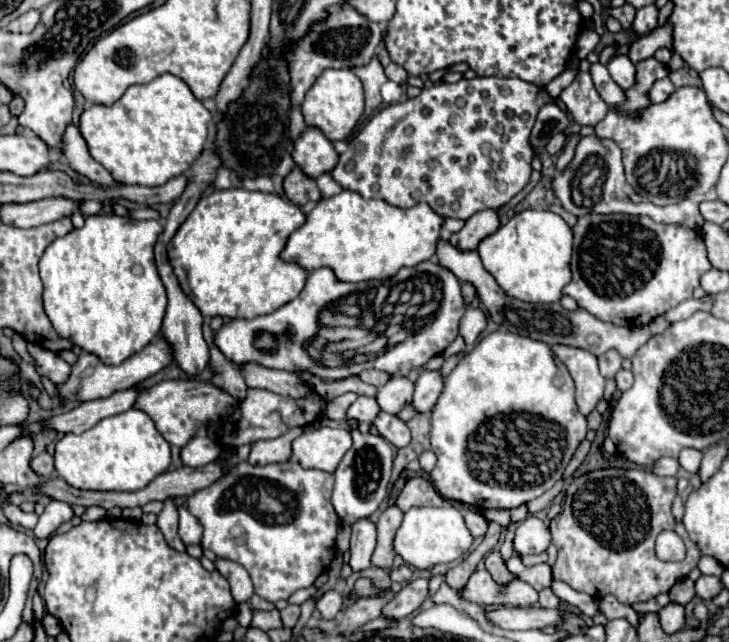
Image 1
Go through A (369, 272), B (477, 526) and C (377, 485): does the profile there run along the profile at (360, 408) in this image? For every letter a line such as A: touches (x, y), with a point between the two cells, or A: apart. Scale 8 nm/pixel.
A: apart
B: apart
C: touches (364, 432)

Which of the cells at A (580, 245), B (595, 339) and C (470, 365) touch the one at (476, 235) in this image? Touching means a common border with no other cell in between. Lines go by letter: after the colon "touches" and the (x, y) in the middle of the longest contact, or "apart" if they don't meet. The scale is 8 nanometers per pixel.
A: apart
B: touches (457, 248)
C: apart

